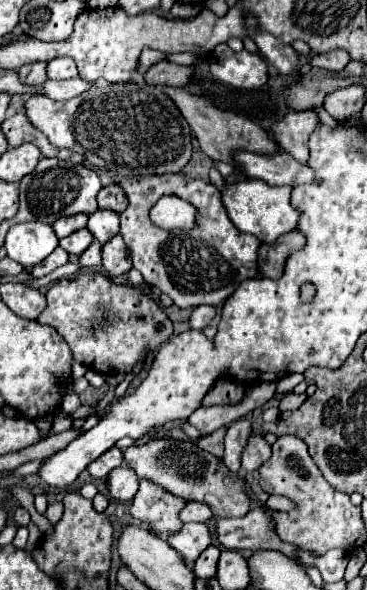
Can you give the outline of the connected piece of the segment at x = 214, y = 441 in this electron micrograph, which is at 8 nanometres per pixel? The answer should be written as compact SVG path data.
M226 427L214 431L208 437L202 437L200 441L196 441L196 445L202 447L202 449L206 449L208 453L216 455L218 459L222 459L222 453L224 453L224 435L226 435Z

